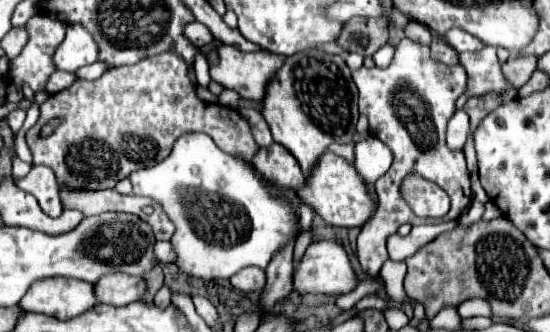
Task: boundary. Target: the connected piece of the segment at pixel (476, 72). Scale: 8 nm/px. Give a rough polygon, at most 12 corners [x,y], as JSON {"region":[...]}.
{"region":[[496,48],[462,52],[460,64],[468,74],[466,94],[506,92]]}

